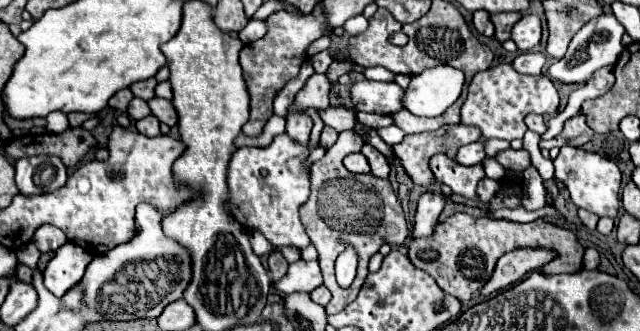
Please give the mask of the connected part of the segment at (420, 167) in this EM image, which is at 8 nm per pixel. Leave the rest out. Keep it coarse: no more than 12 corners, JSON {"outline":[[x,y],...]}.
{"outline":[[442,125],[394,145],[414,185],[432,187],[428,161],[480,139],[476,127]]}

